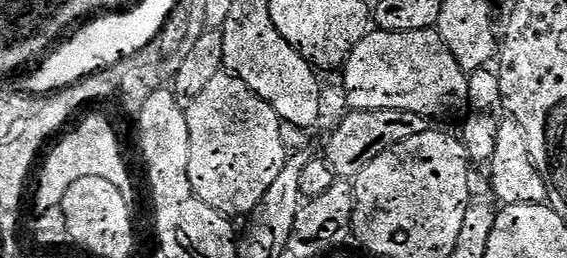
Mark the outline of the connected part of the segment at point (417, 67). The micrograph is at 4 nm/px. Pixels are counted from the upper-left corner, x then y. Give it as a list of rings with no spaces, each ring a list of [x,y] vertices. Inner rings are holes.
[[[375,28],[367,33],[348,55],[345,65],[340,70],[342,85],[346,88],[346,101],[351,110],[367,109],[368,111],[412,111],[427,119],[433,117],[450,117],[453,113],[461,114],[467,108],[469,99],[468,74],[456,63],[452,52],[445,46],[444,39],[437,28],[424,30],[400,31],[393,33]]]

